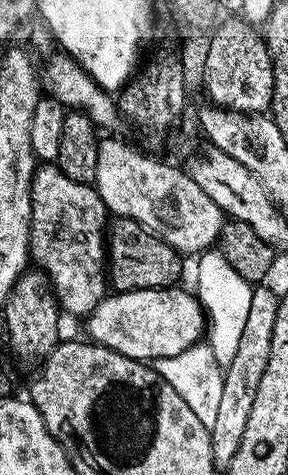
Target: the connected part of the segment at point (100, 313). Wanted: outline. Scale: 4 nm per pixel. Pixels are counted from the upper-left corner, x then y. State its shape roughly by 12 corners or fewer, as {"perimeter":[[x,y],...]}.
{"perimeter":[[181,289],[118,291],[87,338],[131,359],[177,357],[206,316]]}

